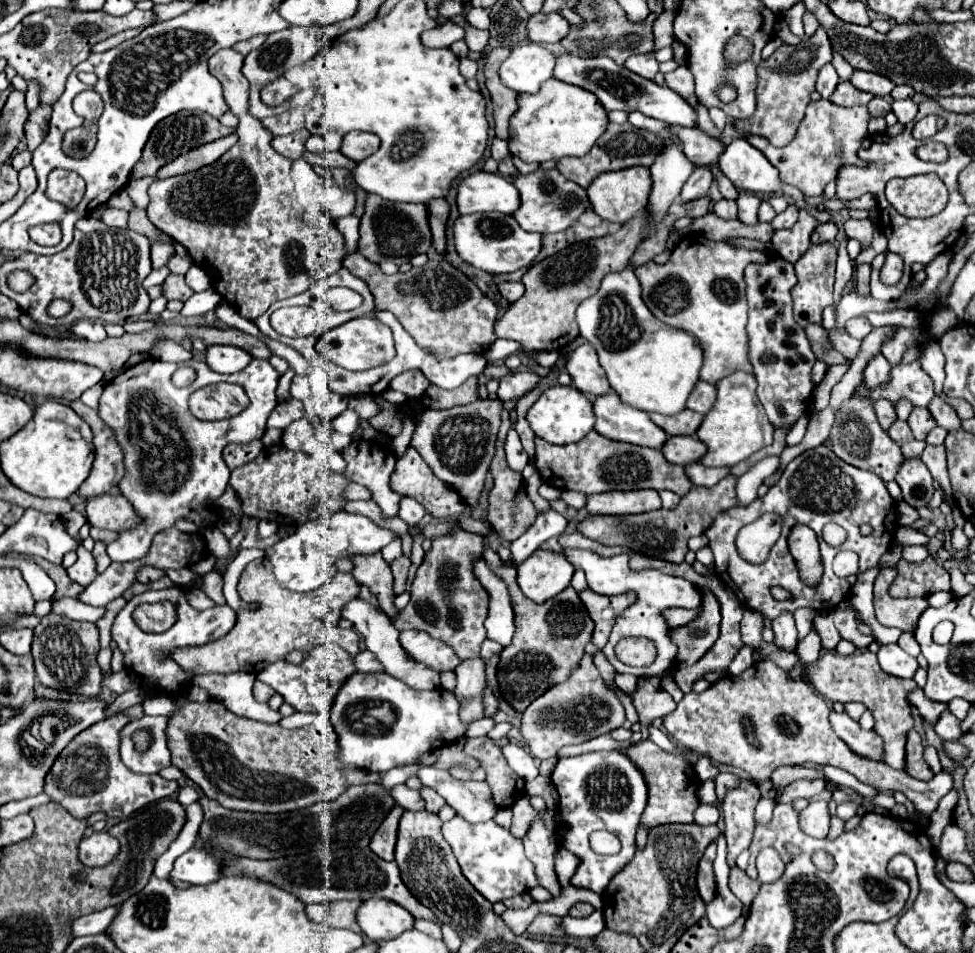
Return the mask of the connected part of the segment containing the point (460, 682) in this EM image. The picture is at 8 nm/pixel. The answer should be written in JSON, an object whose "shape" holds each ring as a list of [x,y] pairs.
{"shape":[[[481,657],[465,659],[459,663],[455,673],[457,673],[455,693],[463,703],[461,719],[475,721],[477,717],[483,717],[481,689],[485,685],[485,661]]]}

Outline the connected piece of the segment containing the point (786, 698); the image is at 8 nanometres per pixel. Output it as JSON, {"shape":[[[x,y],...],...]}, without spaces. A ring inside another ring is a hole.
{"shape":[[[763,659],[753,663],[743,675],[723,677],[705,693],[689,693],[677,703],[677,709],[663,715],[663,727],[683,747],[707,753],[713,761],[729,763],[747,771],[753,781],[765,781],[779,765],[795,765],[813,761],[849,771],[861,783],[879,791],[901,791],[915,803],[915,809],[929,817],[939,799],[951,791],[953,779],[949,773],[939,773],[931,781],[919,781],[905,771],[891,769],[883,761],[869,761],[853,753],[831,729],[829,707],[811,685],[795,681],[775,661]]]}

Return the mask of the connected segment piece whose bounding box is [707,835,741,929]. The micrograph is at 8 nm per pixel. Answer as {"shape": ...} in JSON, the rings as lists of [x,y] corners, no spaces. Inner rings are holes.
{"shape":[[[723,835],[717,839],[717,857],[713,863],[715,871],[715,899],[707,903],[707,919],[713,927],[721,929],[731,923],[735,923],[741,915],[741,901],[729,891],[727,877],[729,877],[729,865],[725,861],[725,839]]]}

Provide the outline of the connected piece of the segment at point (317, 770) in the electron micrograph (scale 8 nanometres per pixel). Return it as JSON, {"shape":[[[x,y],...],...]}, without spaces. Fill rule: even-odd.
{"shape":[[[173,693],[171,699],[177,703],[177,711],[173,715],[169,715],[167,719],[167,747],[171,751],[171,765],[175,765],[177,769],[181,769],[209,799],[215,799],[219,801],[225,809],[235,809],[235,811],[257,811],[257,813],[285,813],[285,811],[295,811],[295,809],[303,809],[303,807],[309,807],[313,803],[321,803],[321,801],[333,801],[337,799],[345,789],[347,789],[347,783],[345,783],[345,777],[341,775],[341,765],[337,761],[337,735],[335,733],[327,733],[327,735],[311,735],[307,729],[283,729],[281,725],[263,725],[263,723],[257,723],[253,719],[247,719],[247,717],[239,717],[235,713],[231,713],[223,703],[215,701],[215,699],[209,699],[205,703],[197,703],[197,701],[189,701],[183,693]]]}

